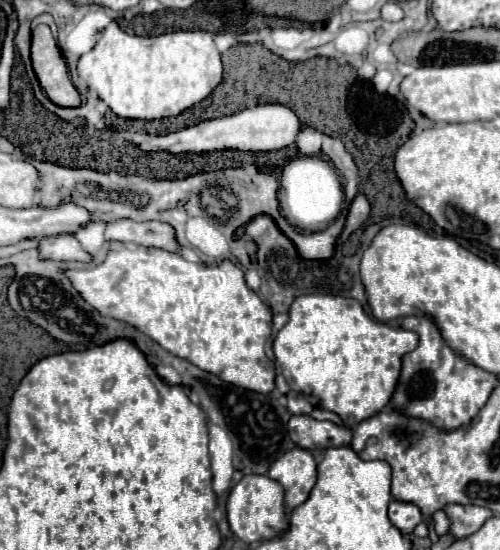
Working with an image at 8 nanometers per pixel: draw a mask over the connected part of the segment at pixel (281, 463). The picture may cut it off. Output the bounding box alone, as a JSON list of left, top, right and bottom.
[268,448,316,510]

